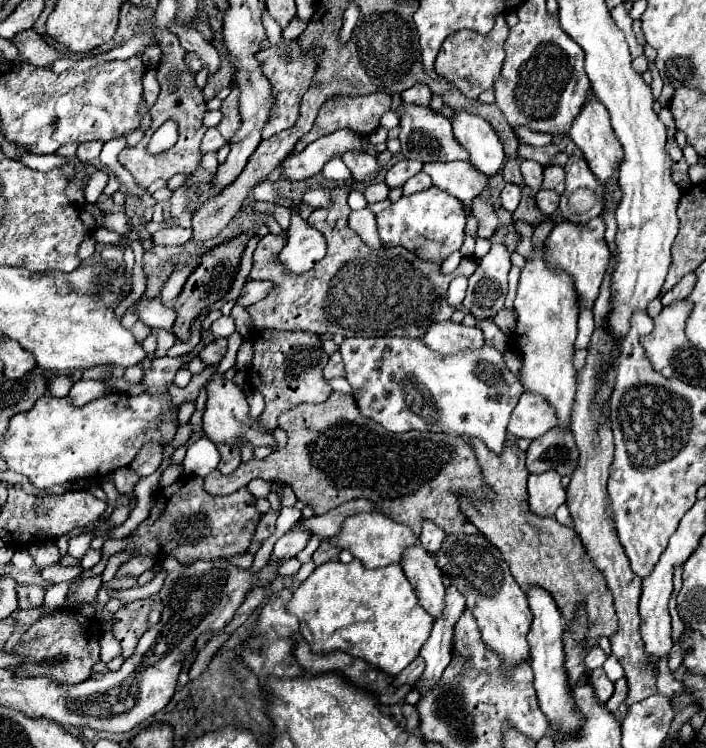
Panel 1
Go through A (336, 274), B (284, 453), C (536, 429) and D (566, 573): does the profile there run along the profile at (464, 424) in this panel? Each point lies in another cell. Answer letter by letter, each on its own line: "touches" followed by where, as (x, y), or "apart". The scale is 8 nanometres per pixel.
A: touches (384, 336)
B: touches (403, 431)
C: touches (512, 412)
D: touches (488, 446)

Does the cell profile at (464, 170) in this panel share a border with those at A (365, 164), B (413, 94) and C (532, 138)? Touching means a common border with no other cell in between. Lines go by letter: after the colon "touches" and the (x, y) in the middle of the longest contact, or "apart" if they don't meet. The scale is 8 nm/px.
A: apart
B: apart
C: apart

